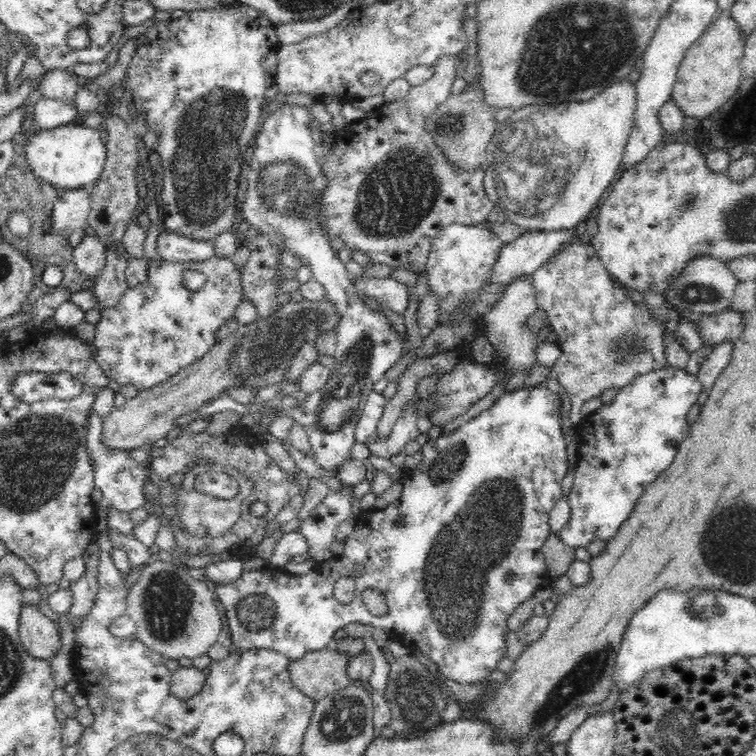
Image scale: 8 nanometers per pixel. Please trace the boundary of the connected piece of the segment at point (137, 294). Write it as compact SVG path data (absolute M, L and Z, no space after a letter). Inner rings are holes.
M216 256L204 262L175 262L161 259L149 262L148 280L129 288L120 302L112 308L101 309L101 319L96 325L96 337L92 343L93 356L109 379L118 384L133 384L138 391L145 391L183 371L199 358L208 354L216 346L214 334L218 328L232 320L236 307L244 300L241 270L237 270L230 256ZM198 270L207 277L206 285L200 290L188 290L184 287L184 272Z

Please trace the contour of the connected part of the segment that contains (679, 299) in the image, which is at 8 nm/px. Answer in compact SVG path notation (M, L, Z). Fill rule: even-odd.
M701 256L690 260L688 268L680 272L680 276L669 284L665 290L665 300L676 311L701 312L710 314L731 307L734 300L734 289L740 280L732 275L725 262Z

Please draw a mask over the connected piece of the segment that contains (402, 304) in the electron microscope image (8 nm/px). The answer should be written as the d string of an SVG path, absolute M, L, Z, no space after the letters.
M361 275L354 288L363 298L374 298L378 304L403 314L408 308L408 286L390 278L368 278Z

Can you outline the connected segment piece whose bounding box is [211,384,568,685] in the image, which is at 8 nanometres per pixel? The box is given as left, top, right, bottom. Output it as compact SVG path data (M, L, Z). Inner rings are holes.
M536 385L532 388L519 388L513 391L504 391L498 399L488 408L474 416L464 425L456 428L448 436L440 436L434 441L428 441L420 446L422 460L417 468L406 471L404 478L400 478L402 494L396 503L390 504L384 509L371 509L362 512L358 517L357 526L354 532L344 540L345 549L343 554L336 558L331 557L325 561L315 561L312 570L303 575L291 575L283 569L270 567L268 564L260 571L250 570L242 571L239 579L228 584L219 583L211 584L216 591L218 602L226 610L227 621L229 624L233 644L239 649L259 649L260 647L280 652L290 660L302 658L307 652L317 651L328 648L333 645L334 632L338 628L345 628L350 623L360 623L369 626L369 628L384 629L391 638L398 640L408 646L413 651L421 651L424 655L431 658L438 666L439 672L444 678L450 679L460 684L473 684L487 682L488 675L493 670L497 670L498 663L506 657L506 619L514 612L514 609L525 600L529 599L536 590L551 586L552 578L542 555L544 541L550 534L549 514L556 506L556 502L563 498L562 482L568 470L568 456L566 455L566 442L562 435L562 400L558 394L552 392L546 386ZM397 518L403 518L403 525L396 526L394 521ZM362 564L365 568L364 574L355 580L354 598L349 604L343 604L334 597L334 584L338 578L349 578L354 574L354 566ZM511 573L513 577L506 579L506 574ZM367 588L379 590L385 597L388 612L384 616L372 614L368 607L363 603L363 592Z

